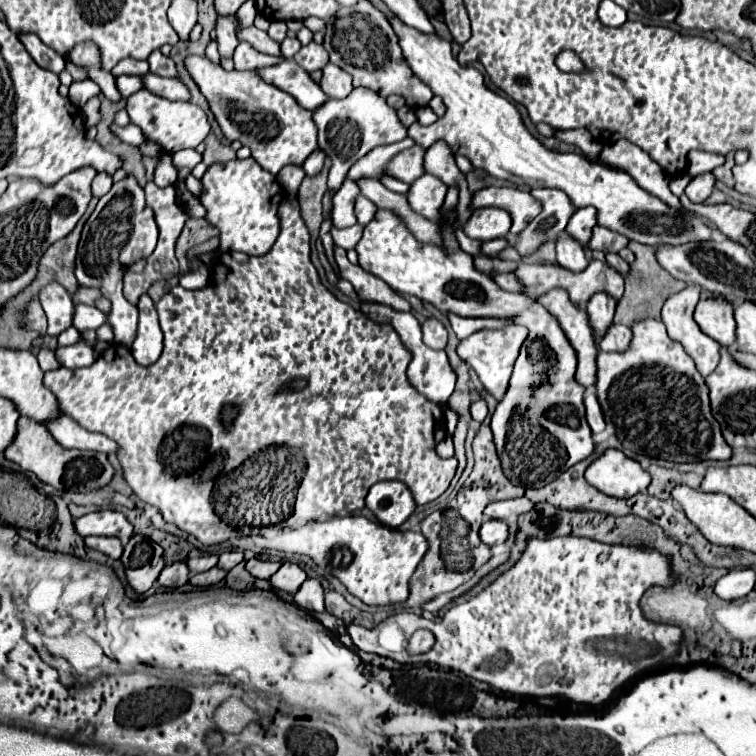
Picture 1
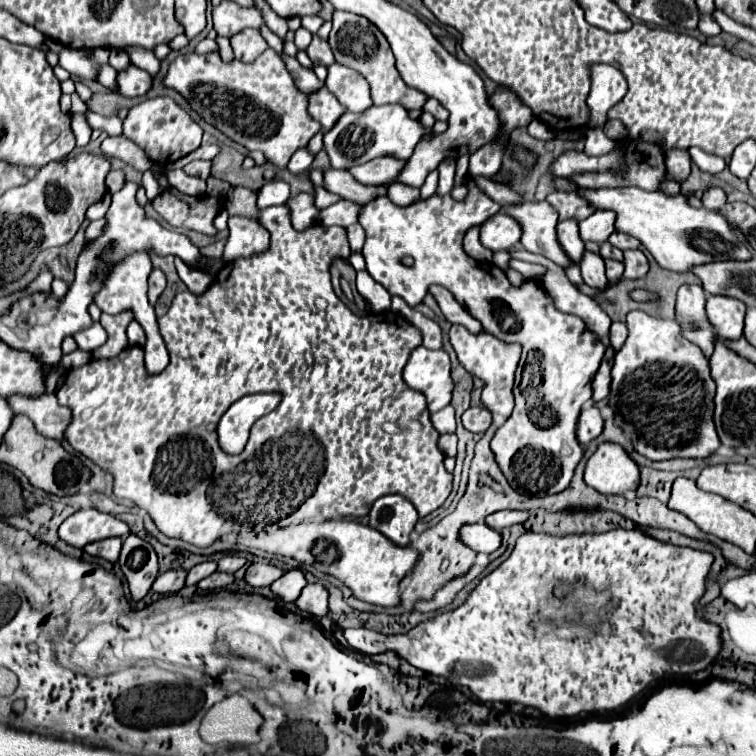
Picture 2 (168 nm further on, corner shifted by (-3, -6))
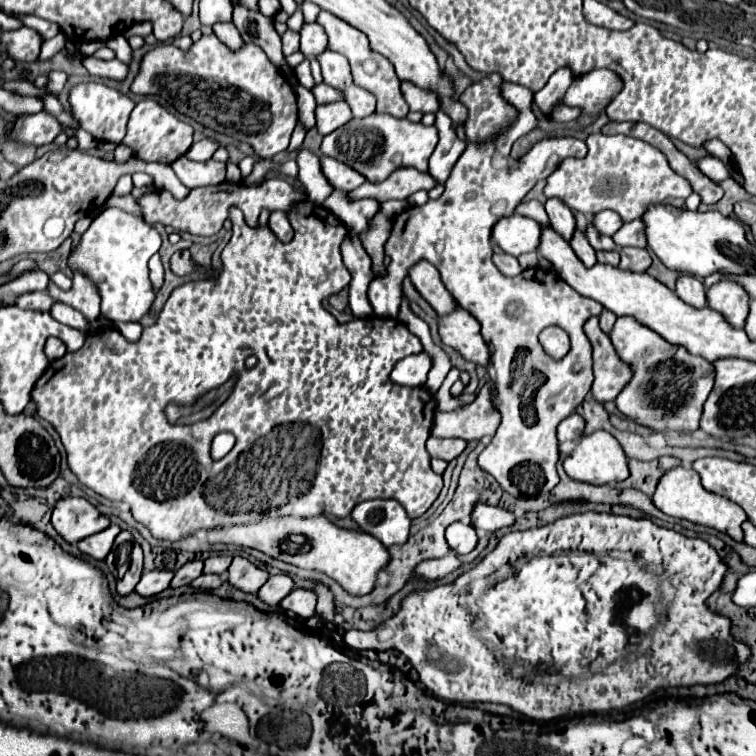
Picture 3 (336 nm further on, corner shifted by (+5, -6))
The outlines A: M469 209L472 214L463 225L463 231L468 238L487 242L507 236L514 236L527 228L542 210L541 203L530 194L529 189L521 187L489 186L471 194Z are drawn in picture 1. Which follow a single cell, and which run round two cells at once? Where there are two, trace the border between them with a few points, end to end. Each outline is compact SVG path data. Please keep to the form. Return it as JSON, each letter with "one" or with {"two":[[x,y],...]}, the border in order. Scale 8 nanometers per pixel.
{"A":{"two":[[472,211],[477,207],[483,206],[501,207],[510,217],[510,235]]}}

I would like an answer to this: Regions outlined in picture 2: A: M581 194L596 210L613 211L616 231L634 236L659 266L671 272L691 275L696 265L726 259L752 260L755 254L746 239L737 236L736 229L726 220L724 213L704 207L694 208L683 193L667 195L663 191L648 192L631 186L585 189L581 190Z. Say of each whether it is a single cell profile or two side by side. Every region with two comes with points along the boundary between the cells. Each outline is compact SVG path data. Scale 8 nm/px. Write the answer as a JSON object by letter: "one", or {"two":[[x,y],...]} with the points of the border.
{"A":"one"}

